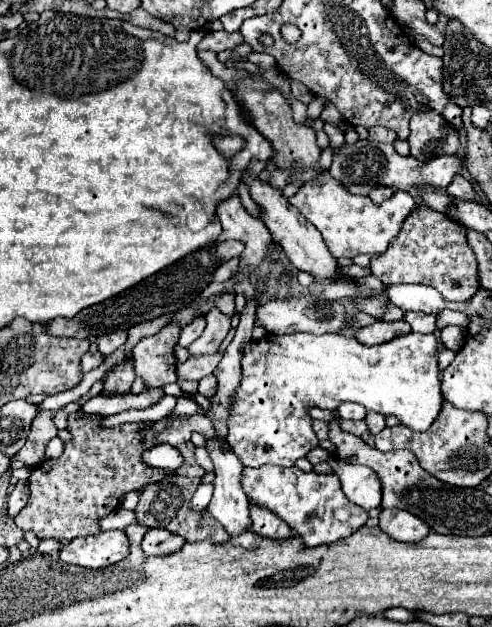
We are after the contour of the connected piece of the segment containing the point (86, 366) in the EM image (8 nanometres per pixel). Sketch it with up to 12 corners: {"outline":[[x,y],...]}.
{"outline":[[96,345],[82,357],[82,373],[96,369],[104,357]]}

